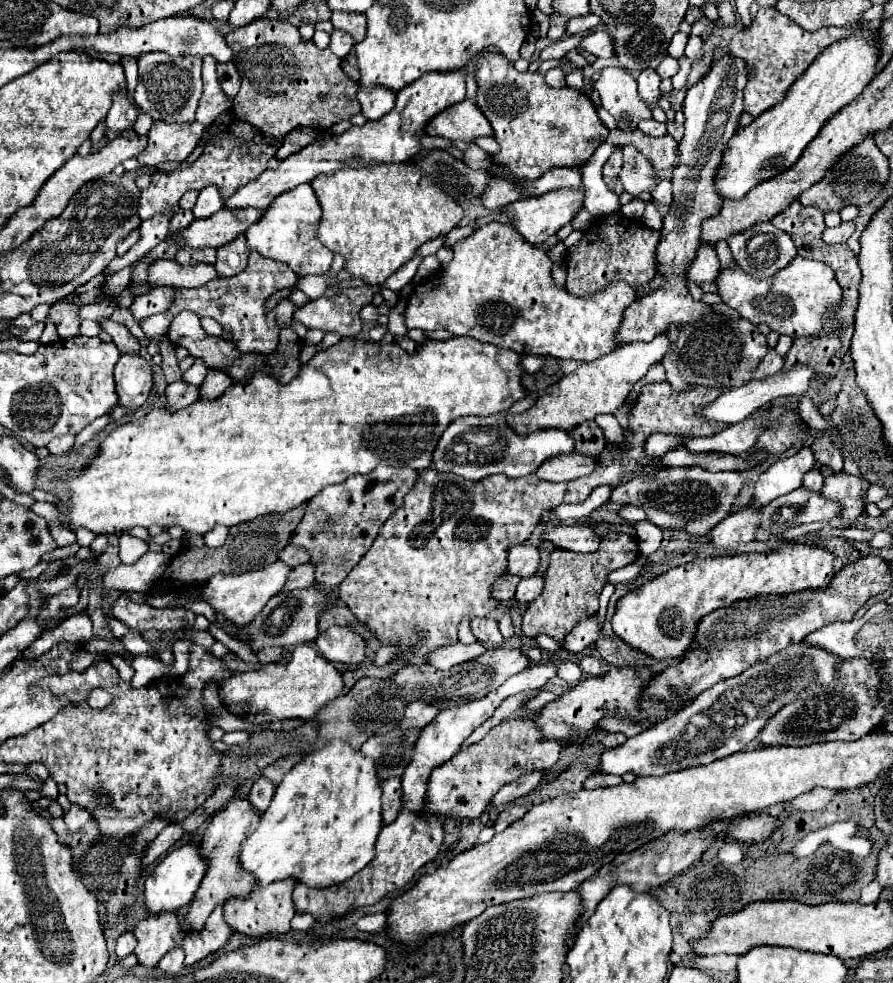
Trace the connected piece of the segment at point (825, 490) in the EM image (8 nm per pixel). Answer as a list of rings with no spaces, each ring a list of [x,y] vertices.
[[[844,471],[826,477],[820,495],[826,497],[828,501],[836,501],[842,507],[840,519],[844,521],[846,527],[850,527],[856,521],[856,517],[860,517],[864,511],[862,479],[846,475]]]

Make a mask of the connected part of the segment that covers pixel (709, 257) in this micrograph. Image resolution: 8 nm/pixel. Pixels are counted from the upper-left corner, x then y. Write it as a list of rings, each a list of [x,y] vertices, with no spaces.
[[[700,245],[698,253],[696,253],[696,259],[690,265],[688,279],[694,285],[702,285],[702,283],[714,283],[718,275],[720,275],[720,263],[718,263],[714,247]]]

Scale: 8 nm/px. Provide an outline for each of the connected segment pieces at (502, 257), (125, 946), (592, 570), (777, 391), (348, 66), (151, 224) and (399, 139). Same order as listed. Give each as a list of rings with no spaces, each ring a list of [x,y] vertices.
[[[488,223],[474,231],[470,237],[460,239],[452,247],[452,261],[440,269],[440,273],[420,285],[416,285],[414,295],[410,295],[406,305],[406,327],[408,329],[446,329],[454,335],[472,337],[482,343],[492,343],[502,349],[516,351],[520,355],[550,355],[556,359],[576,359],[594,361],[610,353],[614,345],[614,333],[622,321],[622,313],[630,301],[634,301],[634,291],[628,285],[612,283],[604,293],[594,293],[590,297],[572,297],[566,289],[558,289],[552,283],[552,261],[546,251],[522,241],[512,225]]]
[[[122,933],[116,943],[116,957],[124,959],[126,955],[130,955],[134,951],[134,947],[136,947],[136,937],[132,933]]]
[[[606,533],[600,541],[596,553],[572,553],[566,549],[554,549],[550,553],[550,563],[544,573],[544,589],[540,597],[528,603],[522,619],[522,633],[526,637],[536,637],[540,633],[562,643],[572,627],[598,611],[598,597],[608,581],[608,575],[620,567],[634,563],[640,557],[638,541],[626,533]]]
[[[802,367],[802,369],[792,369],[790,373],[780,371],[780,373],[776,373],[774,377],[768,377],[768,379],[762,379],[762,381],[750,381],[750,383],[746,383],[746,385],[740,385],[740,387],[734,387],[734,389],[724,391],[722,397],[716,397],[712,403],[708,403],[708,405],[700,411],[700,415],[706,417],[708,421],[718,421],[718,423],[728,423],[728,425],[740,423],[742,419],[746,419],[748,415],[752,415],[758,407],[770,403],[770,401],[776,399],[776,397],[802,395],[802,393],[808,389],[808,385],[810,385],[812,379],[814,379],[814,371],[812,371],[812,369],[806,369],[806,367]]]
[[[348,55],[342,61],[343,71],[354,81],[358,81],[360,78],[360,73],[357,67],[357,58],[352,55]]]
[[[154,215],[152,219],[146,219],[140,225],[142,239],[124,257],[116,257],[114,261],[110,261],[110,265],[104,271],[104,277],[112,275],[114,271],[120,271],[124,267],[130,267],[136,259],[140,259],[144,253],[154,249],[154,245],[158,245],[162,241],[162,237],[166,237],[168,223],[170,223],[170,217],[166,217],[166,215]]]
[[[462,71],[452,73],[424,73],[420,79],[398,91],[396,105],[380,121],[368,121],[362,127],[350,127],[340,137],[330,137],[326,143],[314,141],[302,151],[280,161],[278,169],[264,171],[256,181],[240,187],[228,201],[228,209],[256,207],[266,209],[278,195],[294,189],[296,185],[310,183],[318,175],[330,175],[346,165],[368,165],[368,163],[404,163],[422,151],[420,137],[426,135],[426,125],[434,115],[460,103],[466,97],[466,81]]]

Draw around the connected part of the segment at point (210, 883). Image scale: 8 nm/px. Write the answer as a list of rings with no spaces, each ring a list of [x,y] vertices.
[[[246,799],[230,801],[222,811],[218,811],[210,819],[208,829],[204,831],[204,837],[202,837],[202,845],[200,845],[200,855],[206,859],[208,867],[206,867],[204,879],[200,883],[200,889],[196,891],[196,897],[194,897],[188,913],[182,919],[182,925],[186,923],[188,931],[192,931],[192,933],[202,931],[208,915],[214,911],[216,905],[222,905],[232,897],[244,899],[250,895],[250,891],[254,887],[254,877],[250,877],[250,873],[242,873],[242,869],[238,869],[238,853],[240,853],[240,847],[246,841],[246,837],[250,833],[254,833],[254,829],[258,827],[258,821],[260,821],[260,815],[254,813],[254,809],[250,809],[250,803]]]

